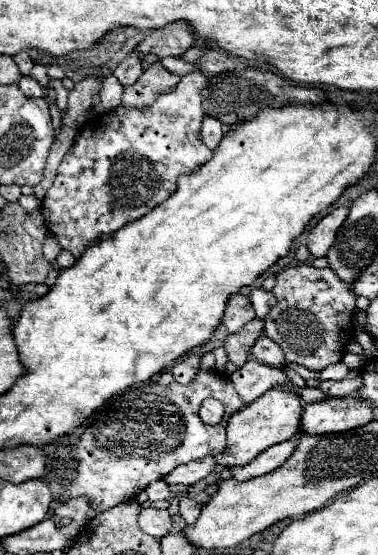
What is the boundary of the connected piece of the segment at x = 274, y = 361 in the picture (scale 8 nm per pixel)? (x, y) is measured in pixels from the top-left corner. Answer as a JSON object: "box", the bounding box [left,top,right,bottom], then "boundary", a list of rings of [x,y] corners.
{"box":[251,335,285,367],"boundary":[[[261,335],[255,345],[251,347],[251,355],[271,367],[281,367],[285,363],[285,355],[279,349],[279,345],[275,345],[275,341],[271,341],[267,335]]]}

